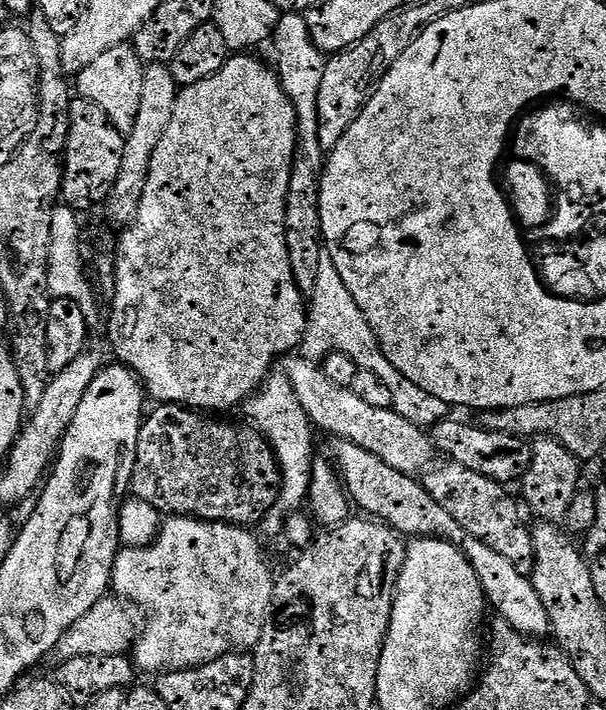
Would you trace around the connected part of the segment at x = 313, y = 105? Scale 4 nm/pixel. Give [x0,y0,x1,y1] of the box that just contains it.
[270,12,326,165]

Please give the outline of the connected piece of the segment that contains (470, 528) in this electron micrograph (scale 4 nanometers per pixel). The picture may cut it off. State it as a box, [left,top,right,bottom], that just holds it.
[420,462,535,572]

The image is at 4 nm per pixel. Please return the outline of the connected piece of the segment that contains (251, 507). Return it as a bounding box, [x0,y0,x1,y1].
[130,404,281,526]

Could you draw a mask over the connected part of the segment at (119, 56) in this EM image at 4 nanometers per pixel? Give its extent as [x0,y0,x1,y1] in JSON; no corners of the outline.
[74,43,145,134]

